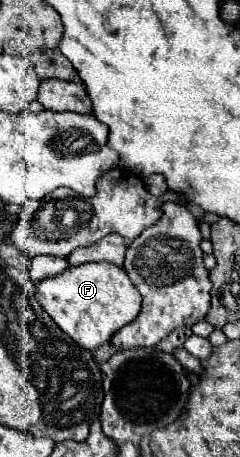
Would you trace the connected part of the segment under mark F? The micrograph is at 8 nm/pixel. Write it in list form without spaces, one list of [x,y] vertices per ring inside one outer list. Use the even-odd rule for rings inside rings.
[[[112,263],[68,267],[62,275],[38,283],[36,299],[60,329],[88,351],[108,345],[118,329],[140,315],[140,291],[132,285],[126,271]]]

